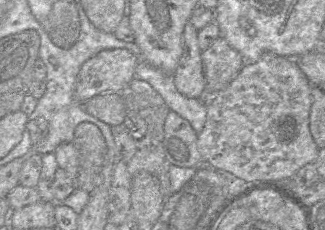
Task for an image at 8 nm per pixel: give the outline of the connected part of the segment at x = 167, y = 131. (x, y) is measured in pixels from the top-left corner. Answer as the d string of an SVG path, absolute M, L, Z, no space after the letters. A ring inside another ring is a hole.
M169 111L164 123L163 148L169 164L184 168L205 165L198 150L197 133L187 120L174 111Z

